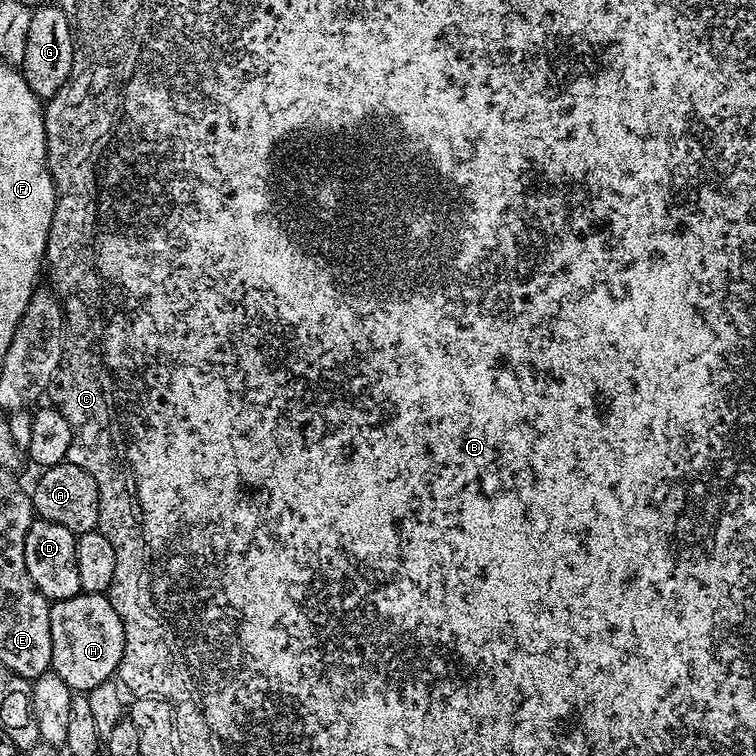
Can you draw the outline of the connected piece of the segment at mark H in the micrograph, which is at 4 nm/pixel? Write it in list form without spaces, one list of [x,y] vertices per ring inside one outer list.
[[[81,594],[74,598],[55,601],[50,607],[50,655],[51,671],[55,672],[73,693],[85,693],[96,686],[111,681],[117,675],[124,653],[124,623],[118,618],[107,595]]]

